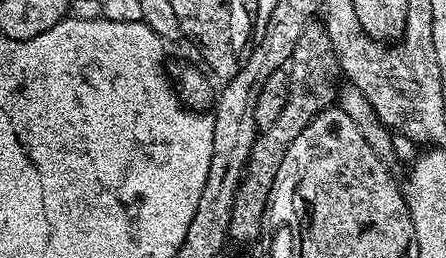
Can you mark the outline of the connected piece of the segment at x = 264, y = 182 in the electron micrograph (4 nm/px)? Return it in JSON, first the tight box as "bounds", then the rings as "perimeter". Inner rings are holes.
{"bounds":[228,20,342,242],"perimeter":[[[314,20],[307,24],[307,28],[303,28],[287,69],[289,94],[286,96],[284,110],[279,113],[281,122],[276,122],[277,130],[267,128],[256,135],[244,177],[235,192],[228,230],[228,237],[232,241],[253,242],[260,236],[261,217],[266,217],[267,203],[273,192],[273,181],[279,172],[279,164],[283,164],[287,148],[317,114],[321,114],[338,101],[337,78],[342,77],[341,63],[337,60],[337,53],[331,36],[327,34],[324,21]]]}

